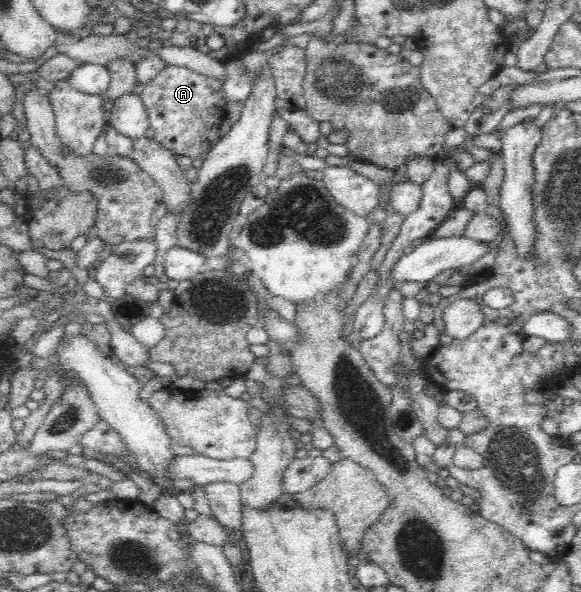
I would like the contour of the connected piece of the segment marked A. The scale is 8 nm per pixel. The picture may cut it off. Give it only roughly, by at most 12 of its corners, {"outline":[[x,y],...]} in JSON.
{"outline":[[165,66],[140,93],[154,140],[206,157],[223,84]]}

